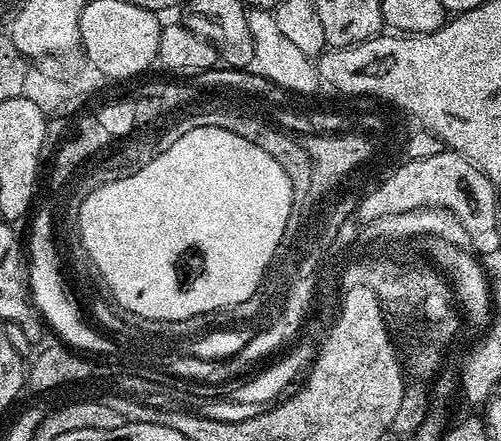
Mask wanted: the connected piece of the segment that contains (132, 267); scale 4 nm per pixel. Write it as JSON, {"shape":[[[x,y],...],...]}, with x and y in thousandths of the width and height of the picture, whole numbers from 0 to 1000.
{"shape":[[[429,286],[379,295],[363,313],[355,313],[335,340],[295,367],[295,376],[273,385],[259,401],[240,404],[232,413],[216,413],[186,431],[168,449],[158,481],[158,531],[172,544],[174,562],[196,590],[198,608],[212,621],[244,689],[283,707],[289,721],[315,721],[325,730],[377,730],[385,717],[411,717],[411,701],[431,698],[435,689],[465,687],[499,667],[531,583],[539,580],[563,515],[571,512],[577,481],[585,463],[585,417],[579,392],[569,381],[547,372],[539,356],[525,351],[519,331],[495,322],[495,313],[479,313],[479,304],[463,304],[455,295],[431,293]]]}

